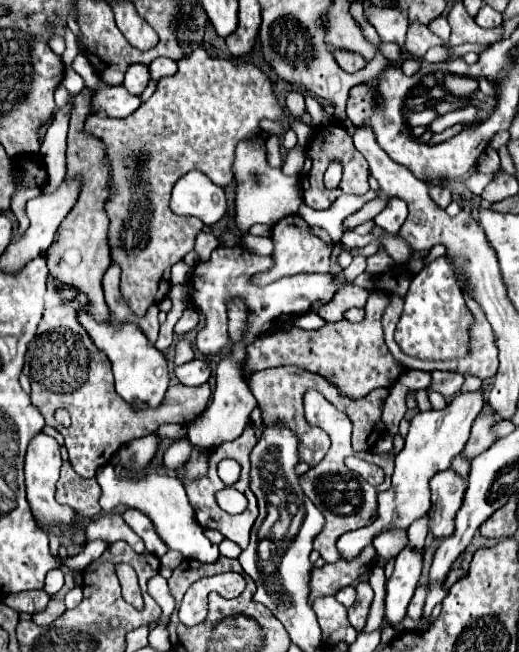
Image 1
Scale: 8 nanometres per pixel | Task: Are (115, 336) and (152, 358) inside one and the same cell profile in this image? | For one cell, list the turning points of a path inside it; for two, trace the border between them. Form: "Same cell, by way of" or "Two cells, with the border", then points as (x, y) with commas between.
Same cell, by way of (134, 350)

